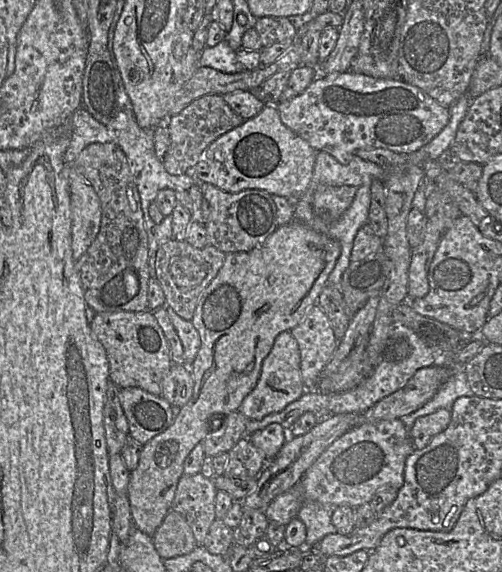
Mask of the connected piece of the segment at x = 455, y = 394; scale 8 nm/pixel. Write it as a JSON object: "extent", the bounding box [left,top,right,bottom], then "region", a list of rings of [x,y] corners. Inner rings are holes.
{"extent":[401,363,475,431],"region":[[[447,363],[446,365],[449,366],[451,375],[441,385],[434,397],[421,408],[401,418],[409,431],[419,417],[430,415],[441,408],[451,412],[458,398],[475,395],[468,384],[465,365],[459,363]]]}

